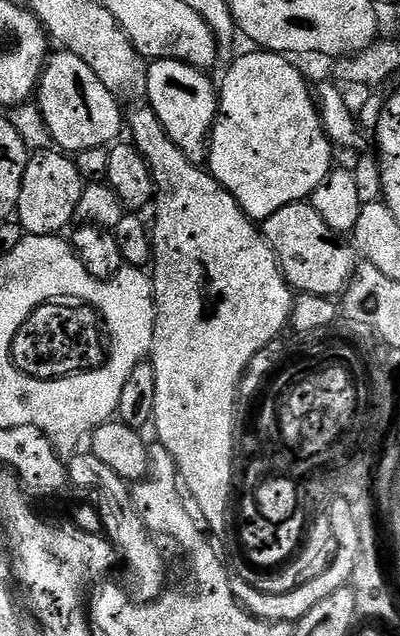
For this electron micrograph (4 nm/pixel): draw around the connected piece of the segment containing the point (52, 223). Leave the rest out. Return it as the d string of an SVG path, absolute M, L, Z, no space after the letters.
M58 149L31 154L26 160L16 212L23 232L27 235L58 235L66 226L69 228L75 222L74 214L83 186L82 174L69 154Z

